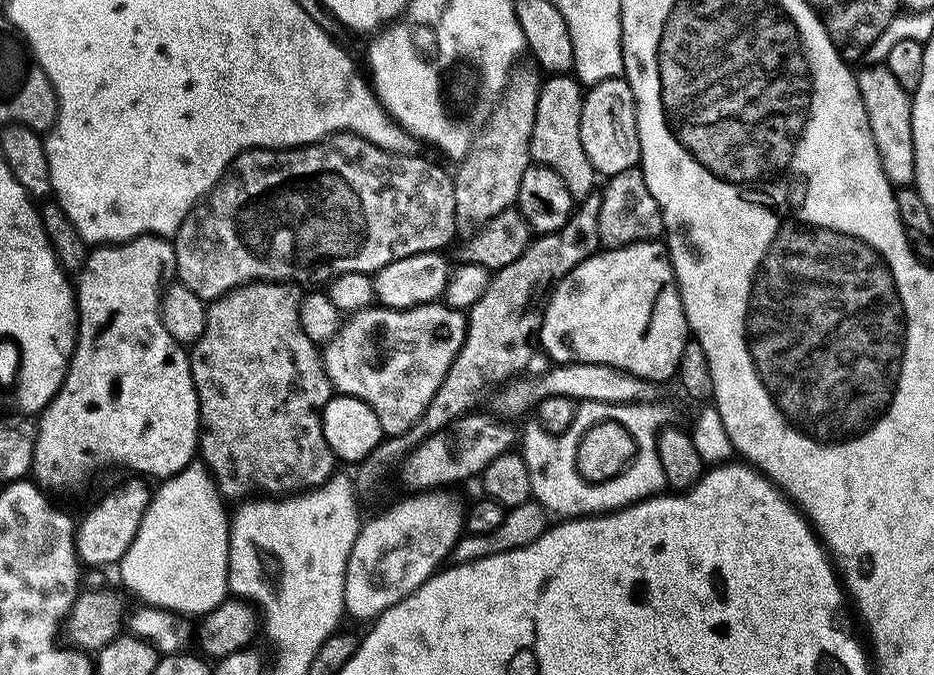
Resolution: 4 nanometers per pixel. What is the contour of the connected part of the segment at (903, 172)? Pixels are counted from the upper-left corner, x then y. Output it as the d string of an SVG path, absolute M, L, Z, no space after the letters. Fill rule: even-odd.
M868 66L868 69L857 75L858 90L862 94L862 102L866 106L866 114L870 118L870 130L874 134L874 142L878 146L878 154L882 158L882 170L886 170L886 178L897 189L911 189L916 182L916 151L914 150L914 122L912 121L913 97L894 78L894 74L886 66Z

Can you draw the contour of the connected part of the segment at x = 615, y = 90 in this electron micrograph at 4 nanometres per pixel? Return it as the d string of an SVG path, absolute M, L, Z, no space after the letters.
M627 79L604 81L585 95L582 106L582 146L586 146L586 158L597 174L611 178L626 174L626 170L640 168L640 135L638 134L638 110L634 90Z

